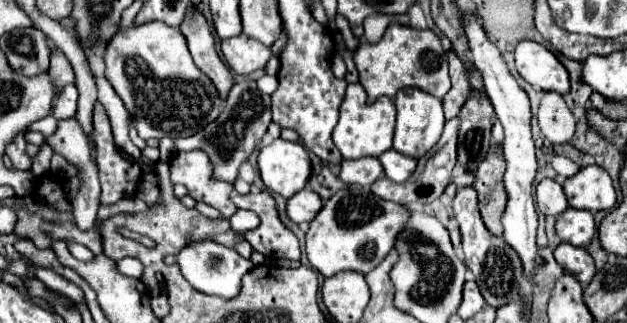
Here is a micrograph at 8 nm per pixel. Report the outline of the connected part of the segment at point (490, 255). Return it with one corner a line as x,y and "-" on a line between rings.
462,187
454,197
454,217
460,225
462,245
466,255
466,267
474,273
476,283
488,305
506,305
518,299
520,281
524,281
524,267
516,251
502,239
488,231
478,211
478,193
474,187

